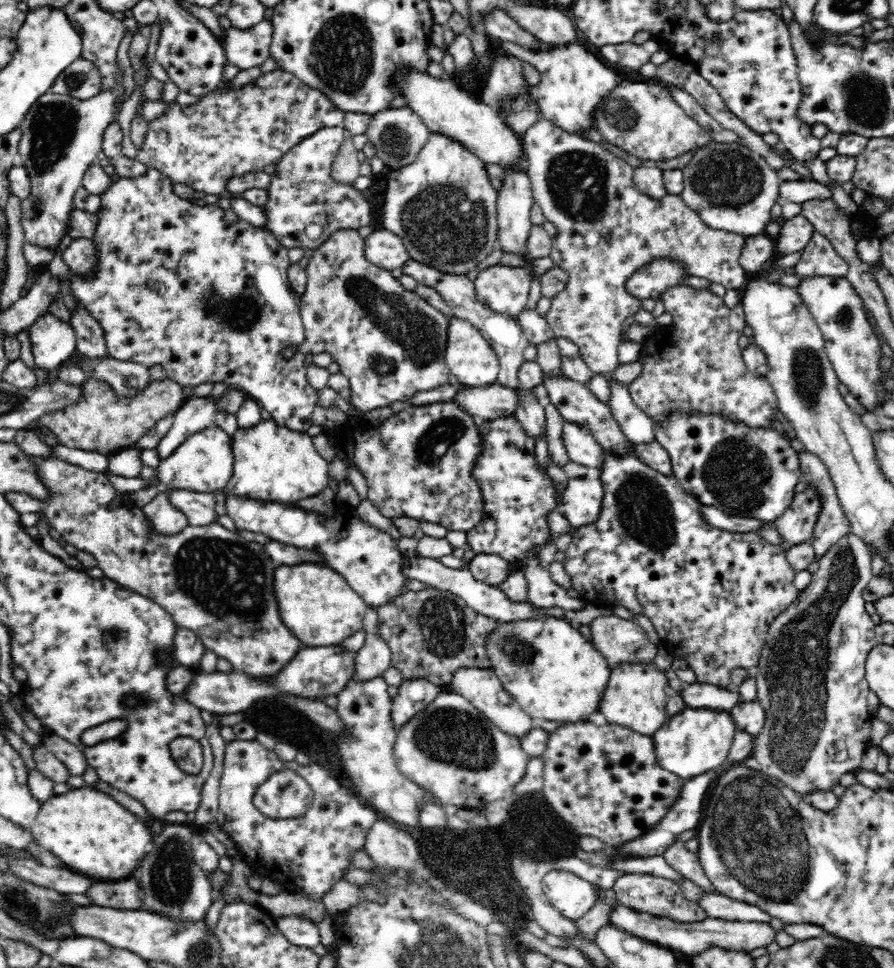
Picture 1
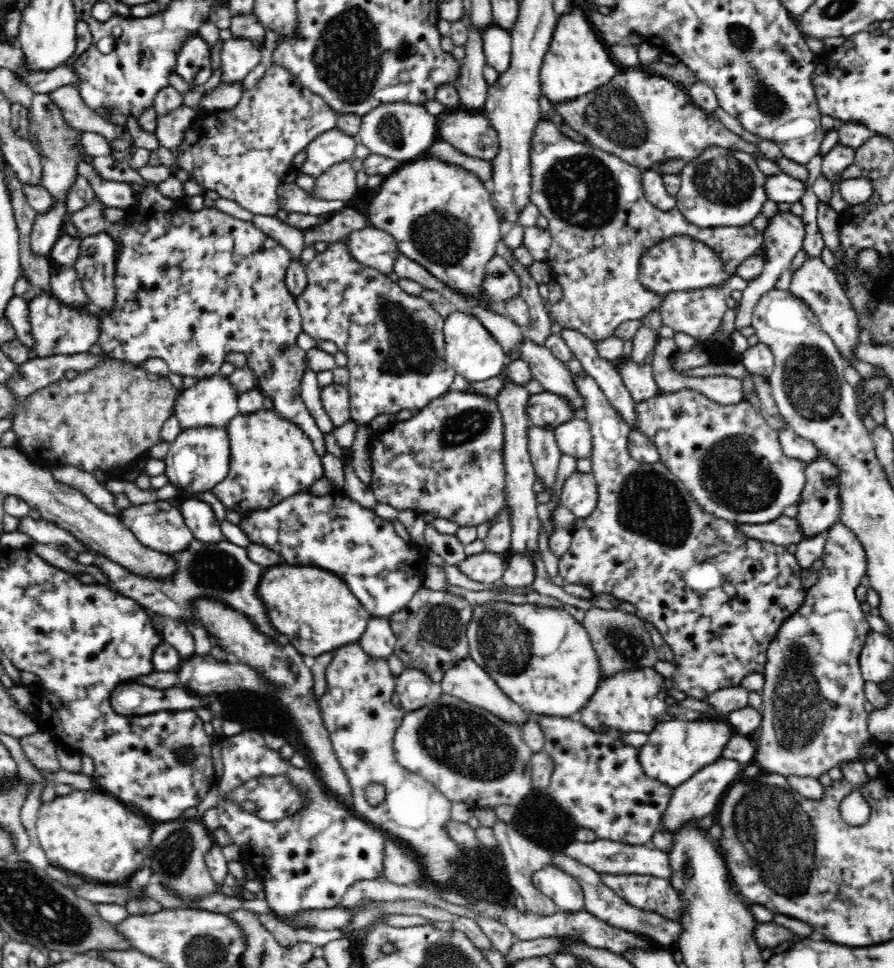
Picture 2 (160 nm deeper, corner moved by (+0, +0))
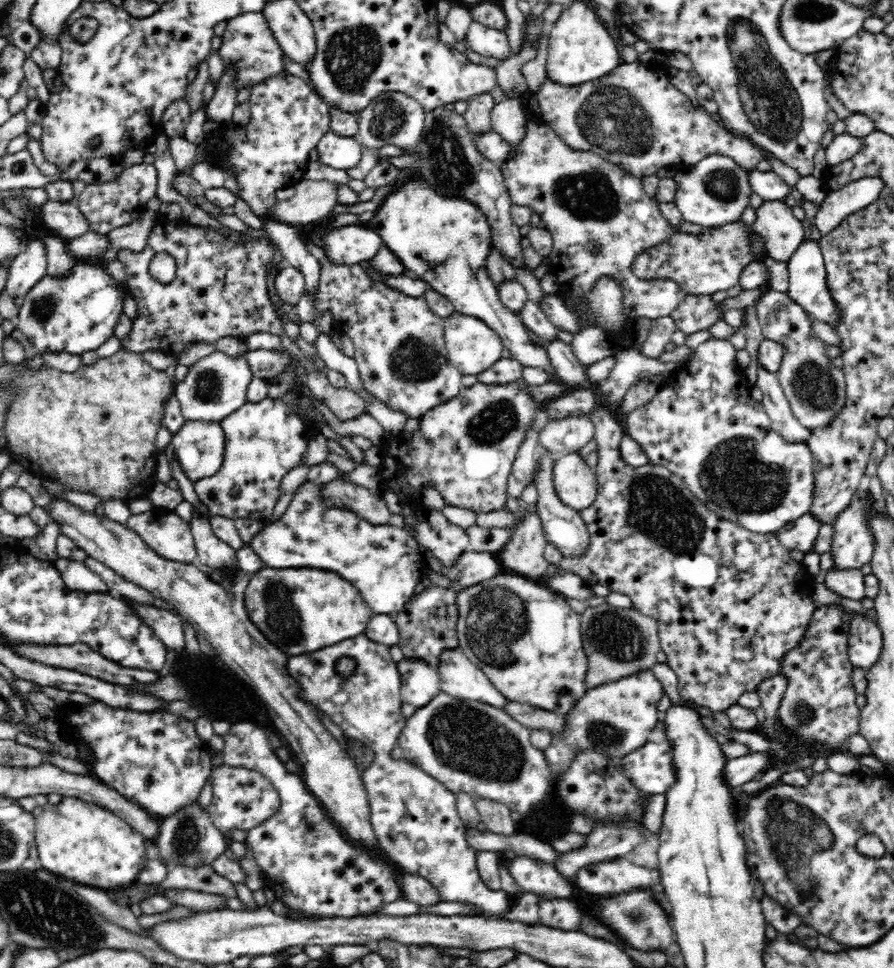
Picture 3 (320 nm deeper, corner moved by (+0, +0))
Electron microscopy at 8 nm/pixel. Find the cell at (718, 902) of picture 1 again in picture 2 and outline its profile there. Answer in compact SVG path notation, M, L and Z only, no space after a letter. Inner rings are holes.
M596 839L594 842L570 842L565 851L568 856L579 860L582 864L593 868L596 872L608 874L651 874L658 878L670 879L668 857L661 849L648 849L643 845L628 845L606 839Z

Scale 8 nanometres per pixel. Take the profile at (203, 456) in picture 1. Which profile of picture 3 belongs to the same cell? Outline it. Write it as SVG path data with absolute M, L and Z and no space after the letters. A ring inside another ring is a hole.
M188 420L174 434L172 446L192 483L218 473L224 460L225 435L218 422Z

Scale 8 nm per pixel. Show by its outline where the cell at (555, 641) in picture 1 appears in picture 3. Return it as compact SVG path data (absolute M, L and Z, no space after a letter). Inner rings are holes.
M503 567L496 576L457 592L456 607L458 647L485 672L489 682L507 700L528 703L561 716L573 710L586 692L586 656L582 650L581 614L568 605L563 595L556 593L542 580L522 576Z

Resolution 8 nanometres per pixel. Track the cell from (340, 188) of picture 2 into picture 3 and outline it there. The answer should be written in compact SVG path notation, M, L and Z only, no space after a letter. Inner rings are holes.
M302 179L296 186L295 195L286 200L277 200L266 218L276 219L284 224L312 228L323 218L331 219L339 203L336 196L336 183L328 180Z

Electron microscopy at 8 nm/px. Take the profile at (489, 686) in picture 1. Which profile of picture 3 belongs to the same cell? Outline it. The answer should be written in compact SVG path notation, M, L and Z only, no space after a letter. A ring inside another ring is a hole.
M459 647L442 652L437 671L441 691L460 700L478 701L501 708L507 698L490 682L485 672L478 668Z

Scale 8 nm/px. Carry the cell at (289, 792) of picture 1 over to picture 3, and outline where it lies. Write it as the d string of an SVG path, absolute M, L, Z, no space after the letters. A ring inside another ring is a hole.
M228 764L217 768L213 776L213 797L208 810L216 828L224 835L226 842L234 842L232 833L235 830L248 832L274 816L281 807L280 795L274 785L263 774L254 769Z

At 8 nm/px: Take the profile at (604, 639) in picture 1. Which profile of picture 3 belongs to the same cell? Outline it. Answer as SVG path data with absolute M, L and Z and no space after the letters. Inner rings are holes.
M609 603L590 605L581 614L581 633L584 654L588 658L588 690L602 684L612 684L625 676L634 675L637 671L652 669L657 663L656 652L661 648L658 621L634 608L618 608Z

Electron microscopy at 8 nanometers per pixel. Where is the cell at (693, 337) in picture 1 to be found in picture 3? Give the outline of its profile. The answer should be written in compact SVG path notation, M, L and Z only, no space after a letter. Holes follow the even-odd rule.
M686 295L684 300L672 311L671 317L677 329L684 334L694 334L716 325L723 320L722 313L716 309L716 302L710 295Z

